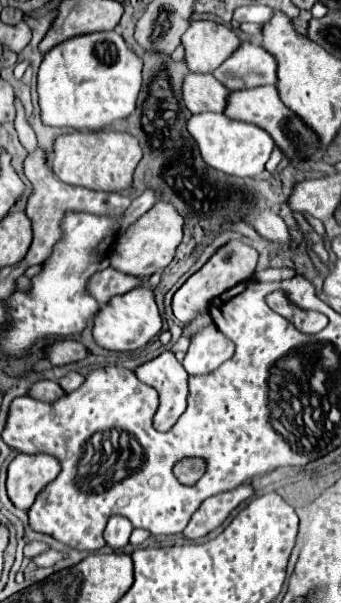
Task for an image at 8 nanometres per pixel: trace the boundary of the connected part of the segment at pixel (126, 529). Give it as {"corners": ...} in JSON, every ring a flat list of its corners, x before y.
{"corners":[[110,517,108,525,106,525,106,531,104,531,104,541,108,547,112,549,122,549,128,545,128,537,132,533,132,523,126,519,126,517]]}

